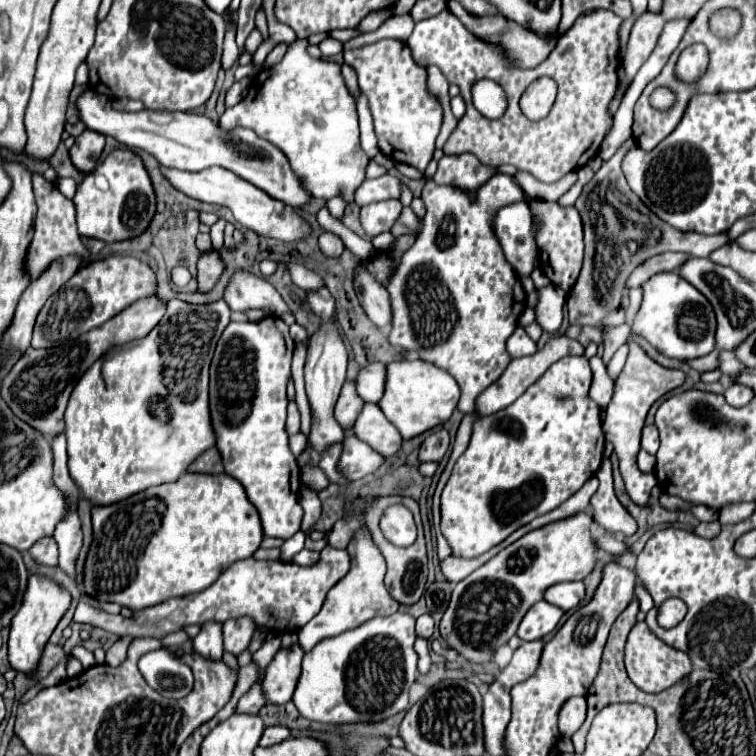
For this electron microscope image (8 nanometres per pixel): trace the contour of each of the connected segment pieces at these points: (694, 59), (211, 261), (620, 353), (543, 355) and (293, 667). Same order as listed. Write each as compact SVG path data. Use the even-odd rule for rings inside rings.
M696 43L680 53L676 63L676 79L684 83L696 83L696 79L700 79L706 67L708 67L708 51L704 45Z
M216 251L202 253L198 259L198 291L208 291L222 273L222 261Z
M624 345L624 347L620 347L620 349L616 351L616 355L610 359L610 363L606 365L608 377L610 377L612 381L616 381L616 379L618 379L618 375L620 375L620 371L622 371L624 361L626 361L626 345Z
M546 343L542 347L542 351L536 351L534 355L530 357L520 357L520 359L512 359L510 365L506 367L506 371L502 373L502 377L492 383L480 397L478 397L478 413L480 415L490 415L490 413L496 413L504 407L508 407L510 403L514 403L538 377L542 377L546 373L546 369L554 363L554 361L560 361L562 357L568 357L568 355L584 355L584 347L582 345L562 345L562 343Z
M294 645L290 649L280 649L276 653L262 681L262 691L268 703L282 705L292 699L292 693L300 675L302 657L304 657L304 651L300 649L300 645Z

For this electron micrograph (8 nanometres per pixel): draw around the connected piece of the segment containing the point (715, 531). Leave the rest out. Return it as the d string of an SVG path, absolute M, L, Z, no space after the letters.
M719 521L711 523L702 522L694 529L694 533L696 533L696 535L698 536L700 535L707 539L712 539L719 534L720 530L721 524L719 523Z

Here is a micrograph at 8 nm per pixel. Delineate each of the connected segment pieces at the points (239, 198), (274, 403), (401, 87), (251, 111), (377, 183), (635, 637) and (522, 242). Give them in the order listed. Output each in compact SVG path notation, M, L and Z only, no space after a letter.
M162 167L162 173L182 193L186 193L198 201L204 201L204 203L216 203L216 205L228 207L240 225L256 231L258 235L272 237L272 239L278 239L284 243L294 243L312 233L310 223L306 219L302 219L292 207L288 207L286 203L280 203L278 199L272 199L268 193L252 187L252 183L236 177L232 171L226 171L222 167L210 167L210 169L198 171L198 173L188 173L188 171L176 171L176 169Z
M266 315L262 321L230 321L216 345L210 365L212 425L218 437L216 447L224 455L224 469L244 485L248 499L252 499L260 513L264 535L280 539L292 537L302 521L298 507L298 463L290 451L286 431L286 383L290 377L292 351L294 341L288 333L288 325L276 315Z
M384 39L354 51L344 51L344 63L356 69L358 85L368 97L380 151L396 163L426 167L442 125L442 107L426 91L426 69L414 63L408 45Z
M298 39L290 43L284 59L276 67L262 69L254 77L248 95L238 105L226 109L218 123L220 127L224 127L224 131L232 131L232 127L248 127L256 135L278 147L286 155L294 175L300 179L304 189L308 189L308 193L312 193L314 197L328 201L334 195L344 193L344 199L348 203L354 201L354 189L362 183L364 169L368 163L368 155L360 149L356 105L344 85L340 65L328 59L310 57L308 39Z
M382 175L378 179L364 179L364 183L356 189L356 205L368 205L382 199L398 199L400 197L400 179L392 175Z
M636 623L632 633L628 635L624 661L626 661L626 671L628 671L628 677L632 679L632 683L646 693L660 693L660 691L672 687L680 679L688 677L694 669L688 655L684 655L682 651L676 651L674 647L668 647L662 639L658 639L648 629L646 623Z
M526 203L502 207L502 217L496 219L498 241L506 261L516 273L532 273L536 265L536 241L532 235L532 219Z

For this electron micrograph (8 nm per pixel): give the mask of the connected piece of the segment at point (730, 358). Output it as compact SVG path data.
M720 351L720 371L736 377L742 371L746 371L746 367L736 359L736 355L732 351Z

